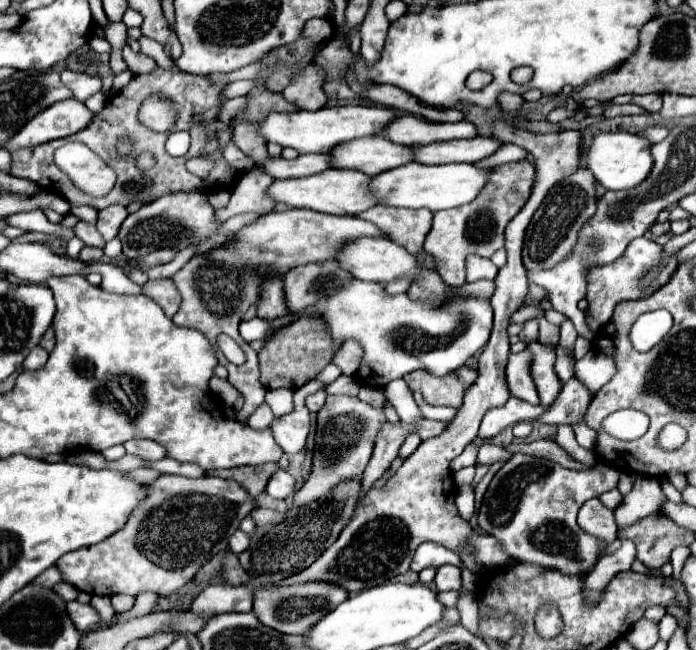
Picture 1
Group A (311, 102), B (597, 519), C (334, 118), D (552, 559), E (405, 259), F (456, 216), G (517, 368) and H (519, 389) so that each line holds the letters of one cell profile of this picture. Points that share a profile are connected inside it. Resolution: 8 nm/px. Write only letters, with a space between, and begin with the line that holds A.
A
B
C
D
E
F
G H

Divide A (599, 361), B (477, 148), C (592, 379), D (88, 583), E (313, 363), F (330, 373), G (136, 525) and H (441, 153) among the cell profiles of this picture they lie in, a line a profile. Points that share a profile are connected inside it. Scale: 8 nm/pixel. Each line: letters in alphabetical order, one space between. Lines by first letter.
A C
B H
D G
E
F

